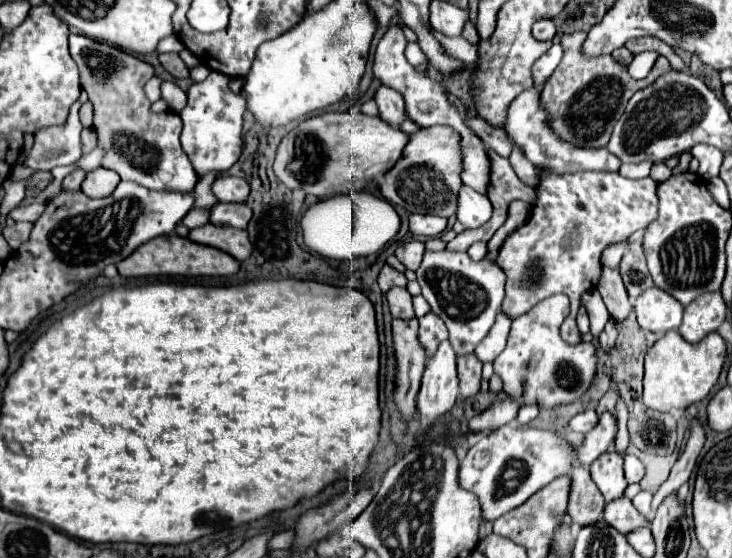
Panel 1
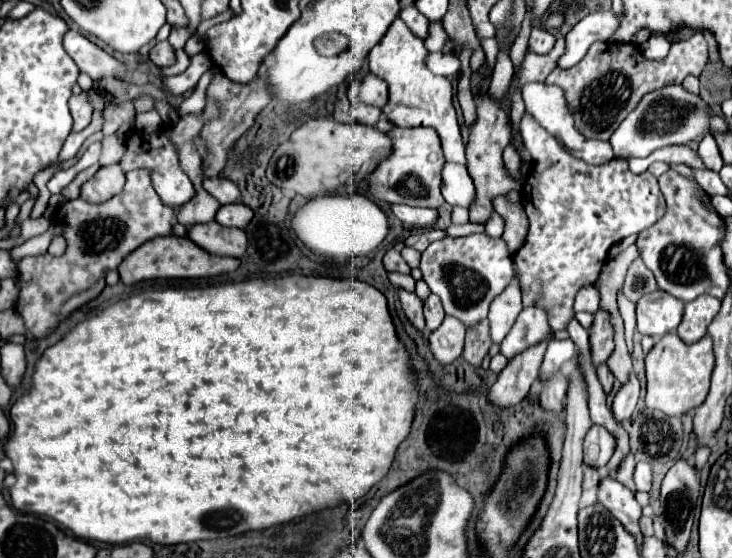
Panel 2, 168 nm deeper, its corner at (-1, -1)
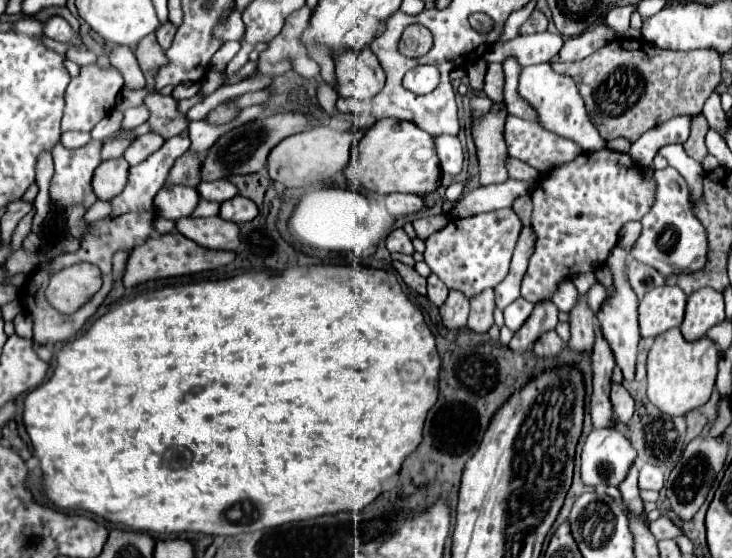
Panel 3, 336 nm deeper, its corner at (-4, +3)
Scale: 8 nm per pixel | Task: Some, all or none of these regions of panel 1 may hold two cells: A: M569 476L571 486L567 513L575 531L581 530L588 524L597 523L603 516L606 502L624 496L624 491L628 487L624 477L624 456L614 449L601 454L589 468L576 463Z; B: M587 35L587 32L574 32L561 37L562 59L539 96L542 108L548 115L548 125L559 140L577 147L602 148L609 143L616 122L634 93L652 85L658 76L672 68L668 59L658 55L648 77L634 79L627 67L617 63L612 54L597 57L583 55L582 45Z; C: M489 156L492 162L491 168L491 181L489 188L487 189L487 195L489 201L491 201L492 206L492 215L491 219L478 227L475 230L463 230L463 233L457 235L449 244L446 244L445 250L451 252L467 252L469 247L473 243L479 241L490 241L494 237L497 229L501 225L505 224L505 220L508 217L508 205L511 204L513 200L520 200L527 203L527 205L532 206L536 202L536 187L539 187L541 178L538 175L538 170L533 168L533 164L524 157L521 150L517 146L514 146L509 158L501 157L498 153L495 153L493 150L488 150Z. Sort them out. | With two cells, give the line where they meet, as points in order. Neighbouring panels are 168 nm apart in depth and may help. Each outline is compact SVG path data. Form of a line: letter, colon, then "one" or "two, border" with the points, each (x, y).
A: two, border (589, 468), (589, 476), (606, 501)
B: one
C: two, border (508, 158), (516, 175), (527, 185), (535, 189)

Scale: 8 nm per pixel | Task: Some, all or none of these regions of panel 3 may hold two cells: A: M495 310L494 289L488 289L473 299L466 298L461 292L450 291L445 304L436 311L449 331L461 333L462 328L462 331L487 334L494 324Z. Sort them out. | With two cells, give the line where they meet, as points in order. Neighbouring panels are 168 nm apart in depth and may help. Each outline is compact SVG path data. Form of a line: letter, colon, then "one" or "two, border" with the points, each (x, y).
A: two, border (470, 299), (468, 314), (466, 329)

